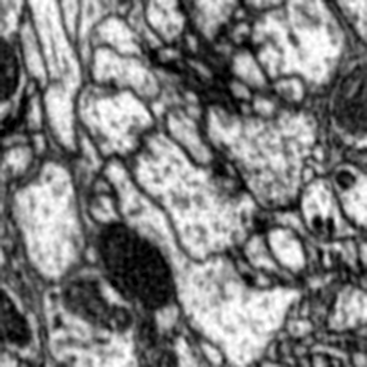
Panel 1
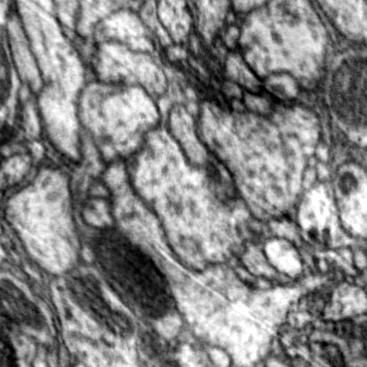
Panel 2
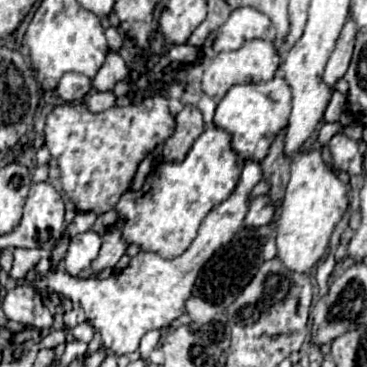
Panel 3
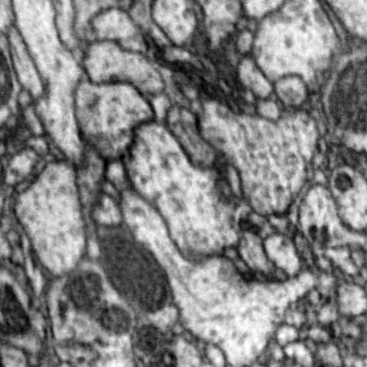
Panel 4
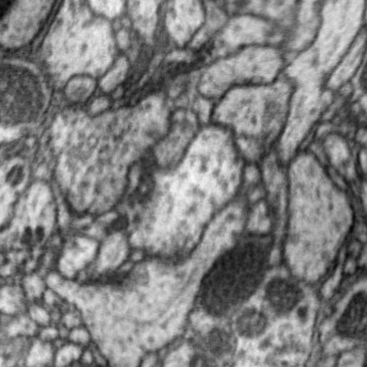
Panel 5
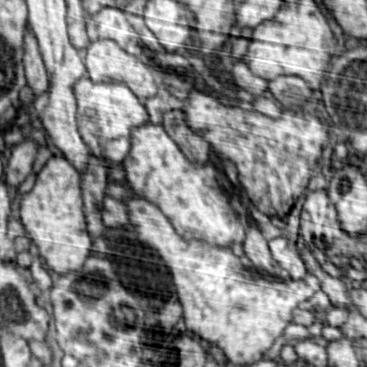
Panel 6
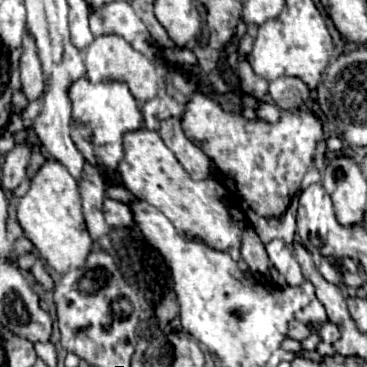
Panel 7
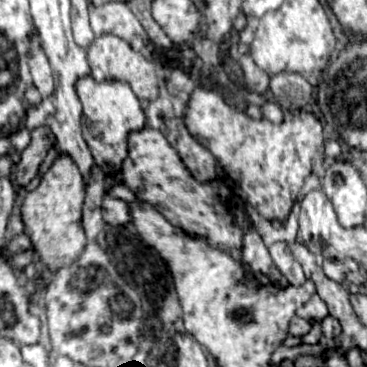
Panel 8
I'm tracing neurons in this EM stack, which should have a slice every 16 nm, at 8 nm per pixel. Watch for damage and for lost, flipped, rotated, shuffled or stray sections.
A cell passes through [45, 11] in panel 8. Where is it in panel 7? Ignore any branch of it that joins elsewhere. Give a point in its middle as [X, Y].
[48, 9]

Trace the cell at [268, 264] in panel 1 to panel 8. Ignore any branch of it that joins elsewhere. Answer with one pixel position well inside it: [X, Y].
[256, 254]

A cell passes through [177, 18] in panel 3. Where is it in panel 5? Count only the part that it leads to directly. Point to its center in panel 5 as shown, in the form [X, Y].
[184, 13]

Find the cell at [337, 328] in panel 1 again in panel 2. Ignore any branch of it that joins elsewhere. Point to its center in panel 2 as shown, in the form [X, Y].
[348, 300]

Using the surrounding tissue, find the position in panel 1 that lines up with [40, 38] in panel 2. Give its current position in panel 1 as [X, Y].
[50, 43]

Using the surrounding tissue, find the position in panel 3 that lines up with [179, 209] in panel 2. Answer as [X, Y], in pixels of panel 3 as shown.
[186, 205]

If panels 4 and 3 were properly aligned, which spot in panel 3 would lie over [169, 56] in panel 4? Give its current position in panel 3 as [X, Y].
[190, 55]

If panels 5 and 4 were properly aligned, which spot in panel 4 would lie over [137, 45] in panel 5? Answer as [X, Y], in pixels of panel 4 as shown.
[228, 49]

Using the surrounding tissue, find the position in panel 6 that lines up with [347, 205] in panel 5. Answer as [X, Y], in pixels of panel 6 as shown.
[24, 206]

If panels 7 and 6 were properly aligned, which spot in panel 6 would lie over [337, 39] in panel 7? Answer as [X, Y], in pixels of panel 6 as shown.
[339, 33]

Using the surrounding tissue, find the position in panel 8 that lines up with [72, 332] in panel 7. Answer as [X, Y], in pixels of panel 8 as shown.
[63, 336]

